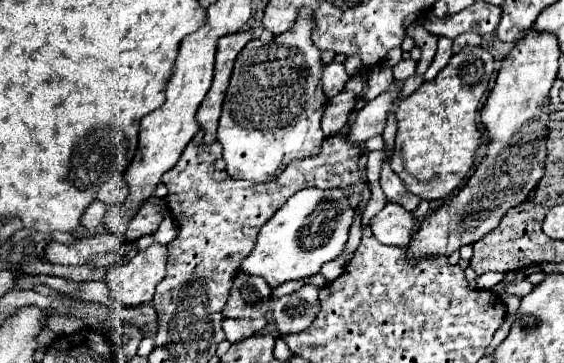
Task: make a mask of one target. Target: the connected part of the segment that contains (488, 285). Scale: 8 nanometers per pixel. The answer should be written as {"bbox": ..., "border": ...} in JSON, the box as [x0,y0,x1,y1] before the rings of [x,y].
{"bbox":[476,272,506,290],"border":[[[488,272],[480,275],[476,282],[480,289],[491,290],[494,285],[502,281],[506,277],[505,273],[500,272]]]}

